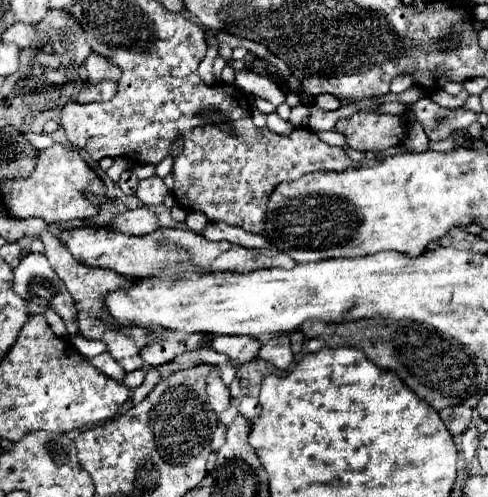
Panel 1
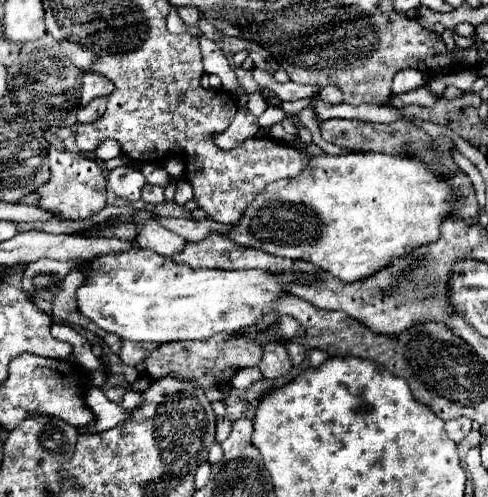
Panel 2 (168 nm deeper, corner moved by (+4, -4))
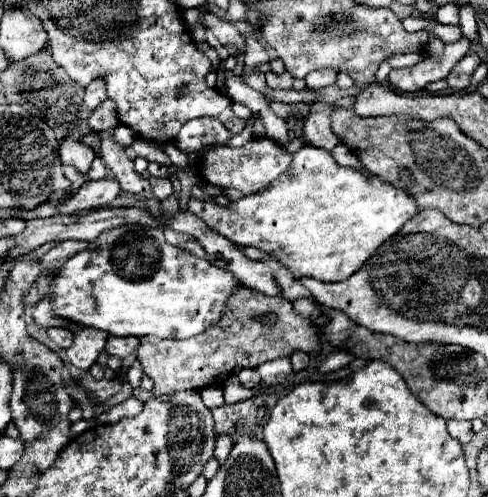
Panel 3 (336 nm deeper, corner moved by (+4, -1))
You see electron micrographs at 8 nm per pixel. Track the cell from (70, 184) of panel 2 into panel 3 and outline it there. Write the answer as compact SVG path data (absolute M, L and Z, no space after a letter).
M72 139L62 141L58 153L60 153L62 165L72 165L82 175L86 175L90 171L90 165L92 165L92 161L96 157L96 153L90 147L86 147L80 141L72 141Z

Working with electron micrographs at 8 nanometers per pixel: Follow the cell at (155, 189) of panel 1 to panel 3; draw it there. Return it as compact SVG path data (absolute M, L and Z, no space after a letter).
M150 177L150 185L152 185L152 193L158 201L164 201L166 197L172 195L172 185L170 185L170 181L164 181L164 177Z

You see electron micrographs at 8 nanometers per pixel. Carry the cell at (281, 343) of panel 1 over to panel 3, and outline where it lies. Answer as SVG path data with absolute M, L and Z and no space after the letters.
M280 357L280 359L274 359L274 361L262 363L258 367L258 373L260 373L264 383L276 385L276 383L282 383L292 373L292 365L290 365L288 357Z

